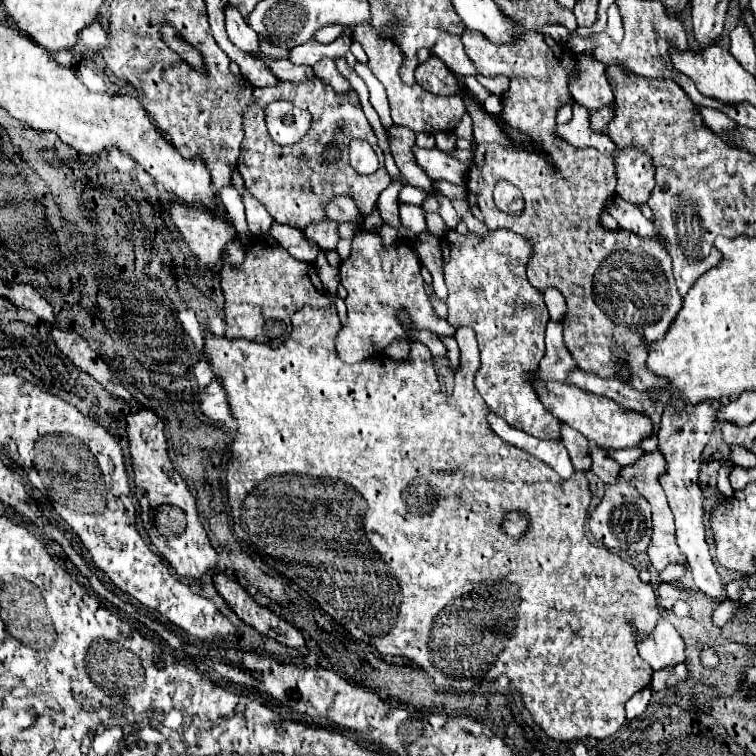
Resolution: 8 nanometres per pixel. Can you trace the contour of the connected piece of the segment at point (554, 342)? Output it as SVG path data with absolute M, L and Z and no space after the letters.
M549 322L545 331L545 358L539 364L539 376L545 380L559 380L563 382L567 374L575 368L575 360L567 354L563 342L563 328L561 322Z

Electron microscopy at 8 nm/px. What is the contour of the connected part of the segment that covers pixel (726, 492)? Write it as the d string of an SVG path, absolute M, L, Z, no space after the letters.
M725 462L725 464L719 468L719 478L717 478L717 490L719 490L723 496L727 496L727 498L733 496L733 488L731 488L731 484L729 484L731 466L733 466L731 462Z

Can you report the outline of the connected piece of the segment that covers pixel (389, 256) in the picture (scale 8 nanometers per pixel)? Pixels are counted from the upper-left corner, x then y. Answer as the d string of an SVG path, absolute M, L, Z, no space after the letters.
M363 230L355 234L351 254L339 266L339 276L347 290L345 306L349 318L337 336L337 352L349 364L381 354L393 340L409 340L409 328L401 324L397 316L399 310L409 314L409 322L417 330L431 330L447 336L453 336L457 330L433 310L423 290L419 254L413 246L405 244L405 240L395 240L393 244L385 246L381 236L375 232Z

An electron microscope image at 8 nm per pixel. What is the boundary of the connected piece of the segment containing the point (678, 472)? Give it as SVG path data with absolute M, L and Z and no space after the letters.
M705 402L703 406L687 406L687 410L679 412L669 404L669 410L663 412L661 416L661 428L657 432L659 440L659 452L667 460L667 470L659 476L659 482L667 494L669 506L675 514L675 526L677 526L677 544L679 550L687 558L687 566L693 574L695 586L711 596L715 604L727 602L729 596L725 594L725 584L713 564L709 546L705 542L705 526L703 526L703 508L701 508L701 494L699 494L699 464L701 464L701 452L707 446L715 424L717 424L717 410L721 408L719 402Z

